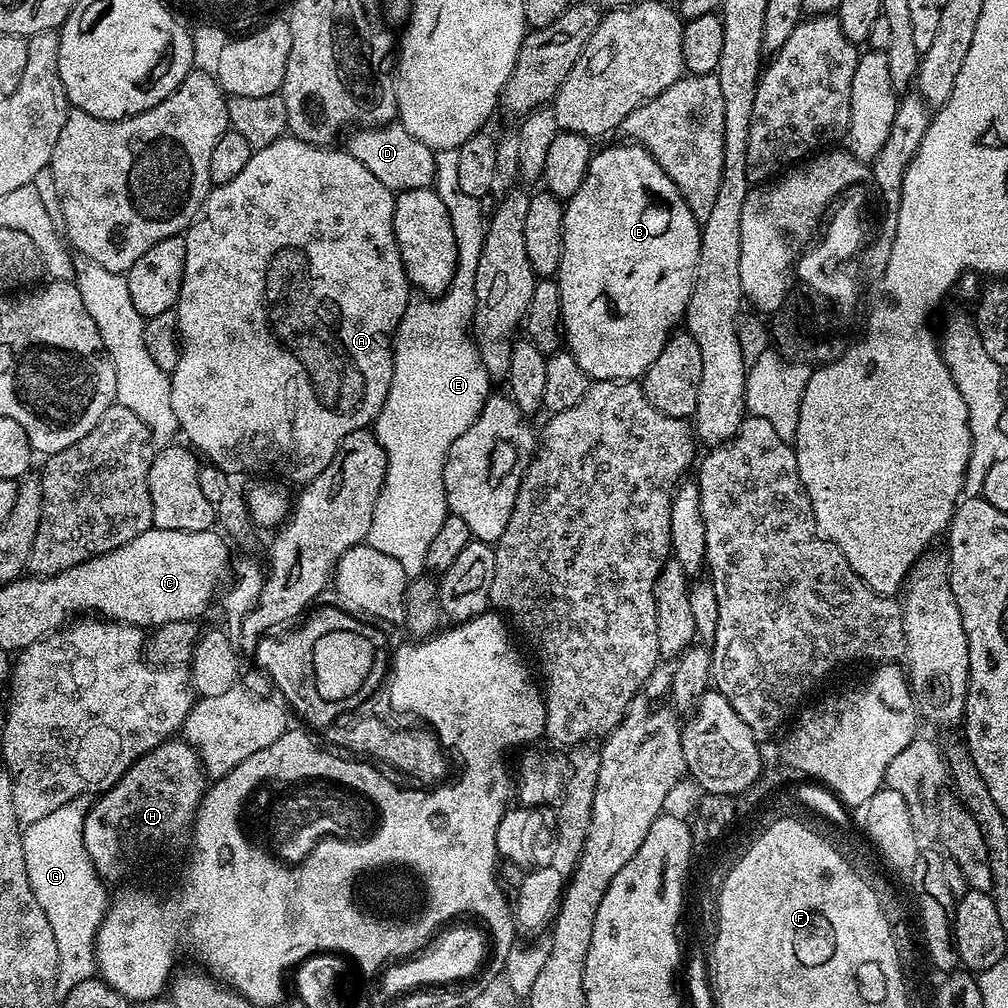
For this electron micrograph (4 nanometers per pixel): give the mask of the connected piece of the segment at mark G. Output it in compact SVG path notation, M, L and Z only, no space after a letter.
M87 799L71 800L66 806L58 806L46 818L38 818L38 822L24 828L22 850L26 850L26 875L30 877L30 890L34 890L34 898L38 898L38 906L46 910L46 919L50 921L50 930L54 930L54 942L58 942L58 974L56 975L56 995L63 998L82 982L93 979L97 975L96 935L104 915L108 912L110 892L107 892L105 881L96 872L90 854L86 852L86 842L82 838L82 830L86 822L86 814L90 807Z

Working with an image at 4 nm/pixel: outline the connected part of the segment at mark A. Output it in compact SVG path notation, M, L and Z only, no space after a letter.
M285 134L280 139L270 142L270 146L255 149L250 162L246 162L246 167L231 182L217 184L213 187L206 198L200 215L193 220L187 232L183 233L184 245L186 246L186 266L182 274L180 296L176 300L174 309L176 313L176 330L180 341L180 357L178 358L178 366L170 373L172 377L170 402L174 406L174 415L176 415L180 423L180 432L182 436L185 436L183 439L209 465L221 468L229 474L236 474L236 472L280 471L286 479L297 480L297 485L303 486L309 480L318 478L318 474L322 474L322 470L326 470L326 466L330 466L334 454L338 454L338 446L342 442L342 438L346 438L346 434L354 434L354 430L359 428L368 428L375 421L376 415L382 410L382 406L386 402L386 394L390 390L390 382L392 381L392 335L400 324L400 319L410 299L408 275L402 266L398 242L394 238L394 202L396 197L391 188L382 186L382 182L378 182L378 178L374 178L374 174L370 174L370 170L366 170L366 166L362 166L362 162L358 162L358 158L354 158L347 150L340 149L339 152L338 149L339 147L336 146L307 144L297 140L291 134Z

